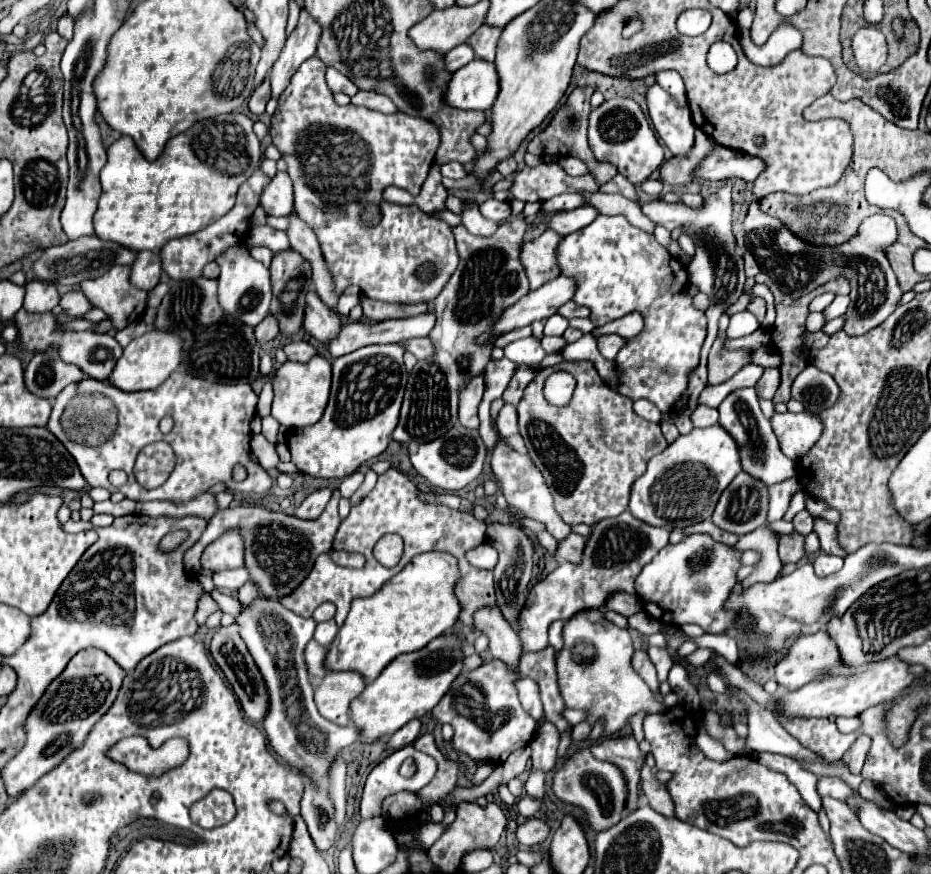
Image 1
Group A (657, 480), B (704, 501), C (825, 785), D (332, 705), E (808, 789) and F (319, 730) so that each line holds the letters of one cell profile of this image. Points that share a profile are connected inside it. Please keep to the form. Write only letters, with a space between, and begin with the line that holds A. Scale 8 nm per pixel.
A B
C
D
E
F

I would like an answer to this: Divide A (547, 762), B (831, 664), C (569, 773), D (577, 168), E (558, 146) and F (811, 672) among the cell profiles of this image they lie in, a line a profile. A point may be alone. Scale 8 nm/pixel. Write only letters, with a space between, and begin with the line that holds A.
A
B F
C
D
E

